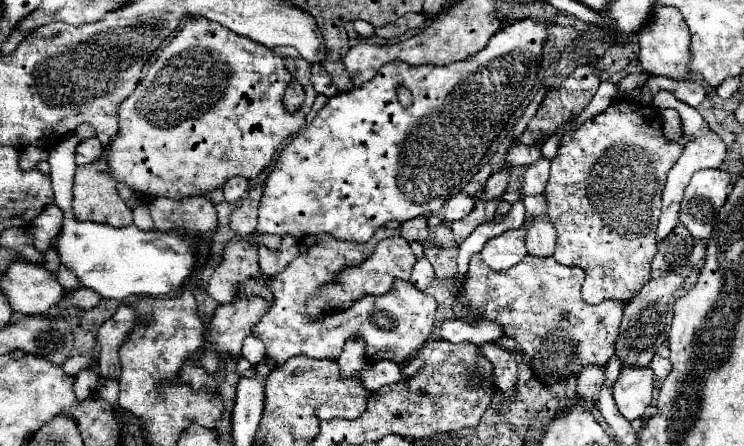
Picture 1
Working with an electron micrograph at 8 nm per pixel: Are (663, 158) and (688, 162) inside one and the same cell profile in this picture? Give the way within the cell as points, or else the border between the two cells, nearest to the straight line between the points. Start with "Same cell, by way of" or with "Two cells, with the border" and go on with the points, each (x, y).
Two cells, with the border (656, 238), (656, 230), (662, 207), (662, 192), (668, 172), (682, 155), (684, 146), (691, 141), (691, 137), (684, 134)

